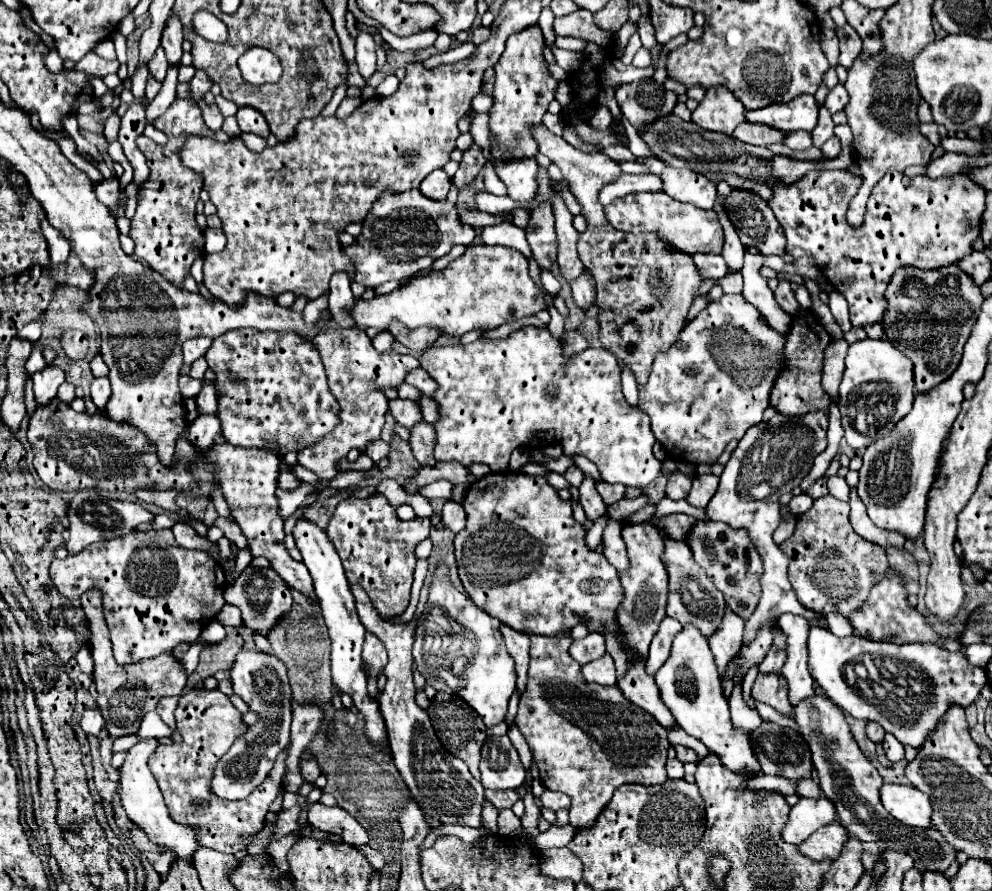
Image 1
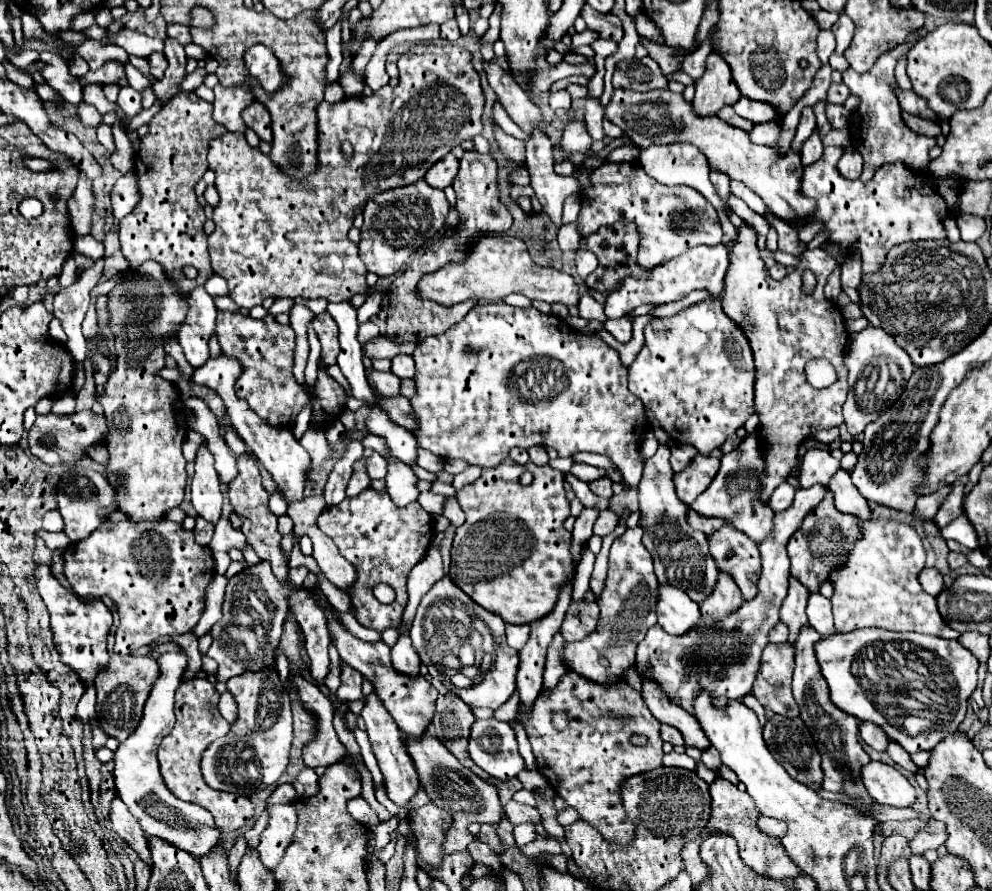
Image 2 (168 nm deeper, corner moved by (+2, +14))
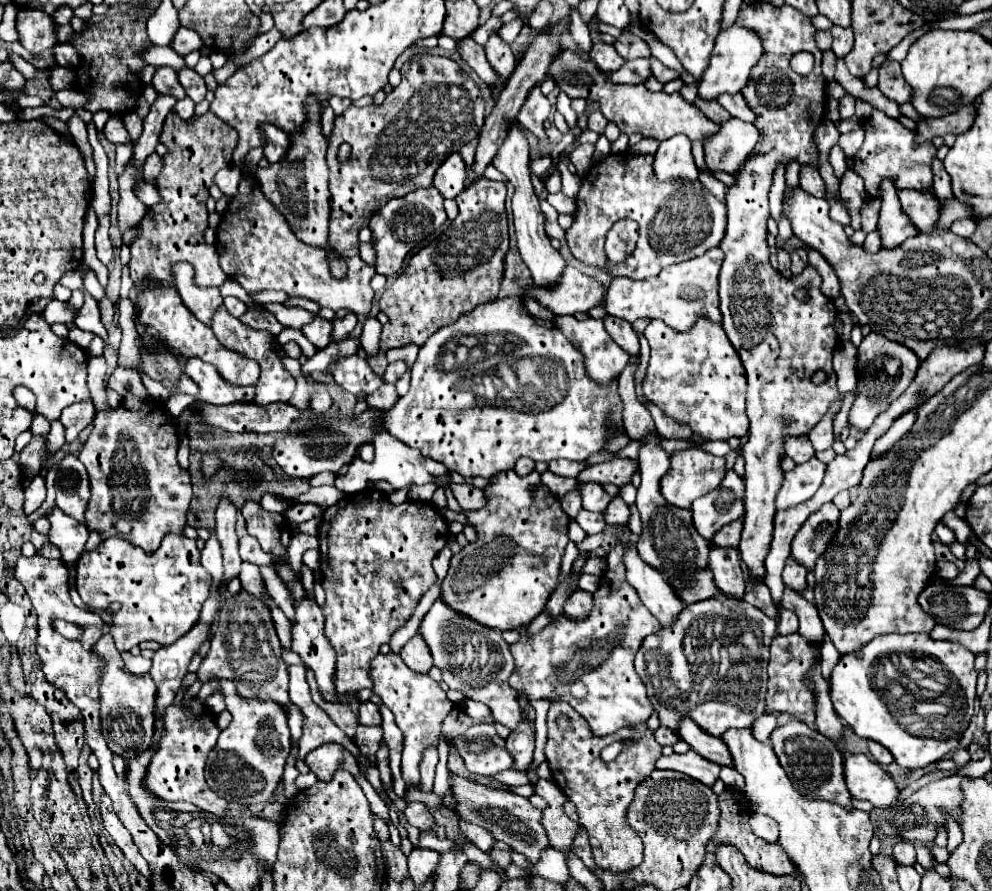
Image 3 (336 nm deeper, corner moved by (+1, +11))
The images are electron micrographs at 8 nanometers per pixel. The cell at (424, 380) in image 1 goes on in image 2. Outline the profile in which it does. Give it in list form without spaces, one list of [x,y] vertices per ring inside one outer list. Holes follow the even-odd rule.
[[[398,356],[392,360],[392,372],[398,376],[398,378],[414,378],[414,358],[412,356]]]

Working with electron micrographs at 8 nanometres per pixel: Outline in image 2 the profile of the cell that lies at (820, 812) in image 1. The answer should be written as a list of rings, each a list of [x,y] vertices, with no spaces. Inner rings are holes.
[[[760,816],[760,818],[758,818],[758,826],[762,828],[762,832],[766,832],[766,834],[770,834],[770,836],[782,838],[782,834],[786,834],[786,822],[784,822],[784,820],[778,820],[778,818]]]

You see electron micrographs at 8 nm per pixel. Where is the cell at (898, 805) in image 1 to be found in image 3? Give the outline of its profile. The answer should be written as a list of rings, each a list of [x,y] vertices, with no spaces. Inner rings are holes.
[[[845,755],[845,785],[853,799],[871,801],[875,807],[889,807],[897,801],[897,785],[879,763],[867,755]]]

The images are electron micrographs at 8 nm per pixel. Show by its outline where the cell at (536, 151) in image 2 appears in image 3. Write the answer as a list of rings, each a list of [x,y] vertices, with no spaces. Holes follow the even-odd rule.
[[[535,85],[535,87],[529,91],[527,99],[525,99],[525,103],[523,103],[523,107],[521,107],[519,115],[517,115],[517,121],[519,121],[525,129],[533,131],[533,133],[539,137],[539,145],[541,145],[543,149],[549,145],[549,141],[547,141],[547,137],[545,137],[545,131],[543,131],[543,121],[549,117],[549,113],[551,113],[551,103],[549,103],[549,99],[541,93],[539,85]]]

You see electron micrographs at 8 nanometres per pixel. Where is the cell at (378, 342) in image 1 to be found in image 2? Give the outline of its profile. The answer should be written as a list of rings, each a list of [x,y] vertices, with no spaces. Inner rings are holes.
[[[364,322],[364,324],[360,324],[360,332],[358,332],[358,340],[360,342],[366,342],[366,340],[370,340],[370,338],[376,338],[380,334],[380,330],[378,330],[378,326],[374,324],[374,322]]]

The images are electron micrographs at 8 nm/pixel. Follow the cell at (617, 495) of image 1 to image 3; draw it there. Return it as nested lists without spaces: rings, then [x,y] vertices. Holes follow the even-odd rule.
[[[585,483],[583,489],[581,489],[581,493],[583,493],[583,509],[595,511],[595,513],[605,513],[611,497],[603,491],[601,485],[597,485],[597,483]]]

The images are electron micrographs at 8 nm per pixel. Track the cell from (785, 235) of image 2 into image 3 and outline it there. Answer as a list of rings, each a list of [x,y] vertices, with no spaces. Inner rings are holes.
[[[803,249],[793,251],[791,253],[791,273],[793,275],[801,275],[805,265],[807,265],[807,251],[803,251]]]

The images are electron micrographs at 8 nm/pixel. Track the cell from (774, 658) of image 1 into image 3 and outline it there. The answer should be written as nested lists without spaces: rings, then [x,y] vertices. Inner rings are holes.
[[[783,609],[781,611],[781,619],[779,619],[779,633],[781,635],[787,635],[787,633],[797,633],[799,629],[799,619],[793,611],[787,611]]]

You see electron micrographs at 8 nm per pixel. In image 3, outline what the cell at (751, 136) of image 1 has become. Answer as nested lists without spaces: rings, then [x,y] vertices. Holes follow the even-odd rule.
[[[697,97],[693,105],[695,105],[705,117],[709,117],[709,119],[715,121],[715,123],[719,123],[719,121],[727,121],[727,115],[729,115],[729,113],[727,113],[717,101],[705,101],[705,99]]]

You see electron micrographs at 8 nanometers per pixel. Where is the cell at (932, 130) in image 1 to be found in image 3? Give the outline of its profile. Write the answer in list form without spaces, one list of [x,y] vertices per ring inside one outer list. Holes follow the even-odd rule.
[[[885,61],[879,67],[879,89],[881,89],[881,93],[885,93],[885,97],[889,97],[891,101],[895,101],[899,105],[909,101],[911,87],[907,85],[907,81],[901,73],[901,65],[897,61]]]

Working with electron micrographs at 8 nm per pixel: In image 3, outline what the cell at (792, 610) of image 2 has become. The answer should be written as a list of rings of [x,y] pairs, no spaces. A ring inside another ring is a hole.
[[[787,557],[787,565],[783,569],[783,581],[785,585],[791,585],[791,589],[795,591],[803,591],[807,587],[807,581],[805,581],[805,575],[807,575],[807,567],[797,563],[793,557]]]

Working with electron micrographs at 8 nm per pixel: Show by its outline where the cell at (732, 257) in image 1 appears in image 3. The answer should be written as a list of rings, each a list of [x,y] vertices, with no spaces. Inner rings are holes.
[[[729,117],[719,125],[719,131],[705,137],[703,151],[707,167],[733,173],[753,151],[759,141],[759,131],[737,117]]]

